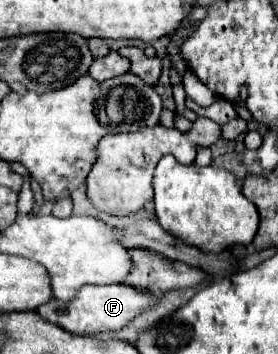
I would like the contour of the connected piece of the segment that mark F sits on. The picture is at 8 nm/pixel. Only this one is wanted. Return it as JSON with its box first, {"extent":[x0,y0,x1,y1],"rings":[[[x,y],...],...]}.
{"extent":[37,284,157,334],"rings":[[[91,284],[83,286],[77,296],[69,302],[51,298],[47,304],[39,306],[37,312],[61,328],[73,334],[95,334],[95,332],[115,332],[125,328],[135,316],[145,308],[157,304],[157,296],[147,296],[147,292],[137,292],[137,288],[127,288],[127,284]]]}

